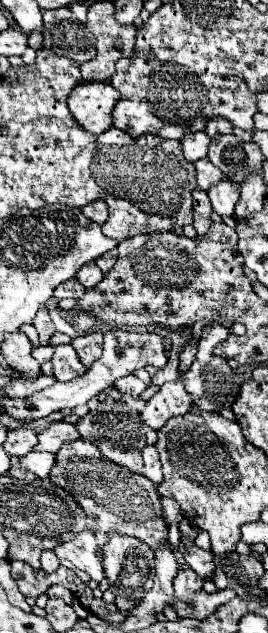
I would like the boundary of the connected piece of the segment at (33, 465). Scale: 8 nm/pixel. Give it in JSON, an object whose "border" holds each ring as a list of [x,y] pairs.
{"border":[[[30,452],[24,458],[20,458],[20,468],[34,472],[38,478],[48,478],[52,466],[54,466],[54,454],[48,452]]]}

